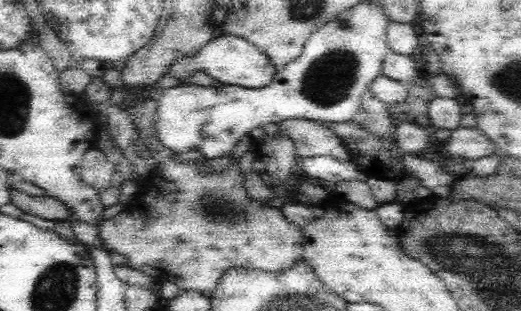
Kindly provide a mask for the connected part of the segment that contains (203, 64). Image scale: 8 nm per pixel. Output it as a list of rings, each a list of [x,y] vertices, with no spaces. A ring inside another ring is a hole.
[[[233,34],[214,37],[209,43],[201,46],[192,57],[183,56],[176,59],[169,67],[169,75],[183,79],[194,76],[195,73],[207,73],[219,82],[219,85],[237,85],[246,89],[262,89],[273,83],[277,69],[269,61],[269,57],[255,44],[249,43],[245,38]]]

